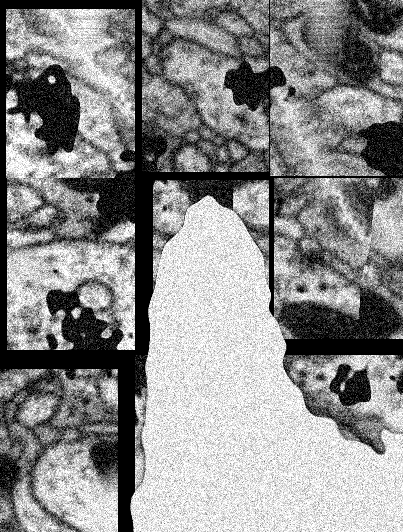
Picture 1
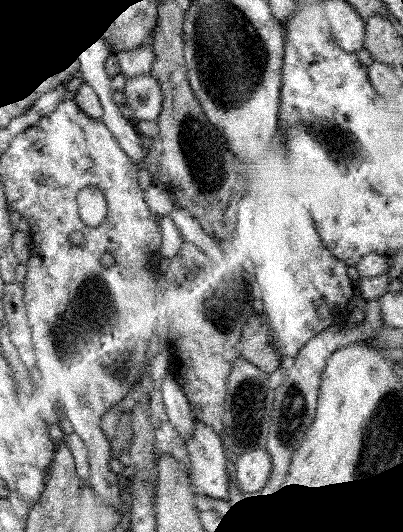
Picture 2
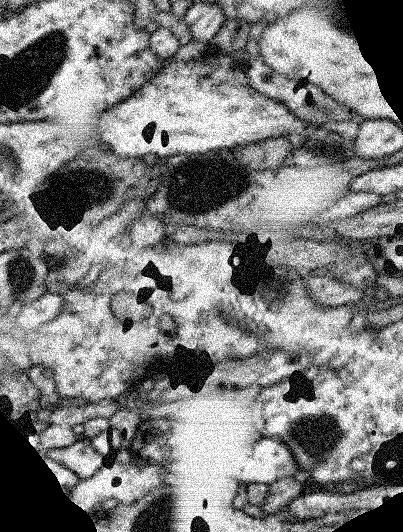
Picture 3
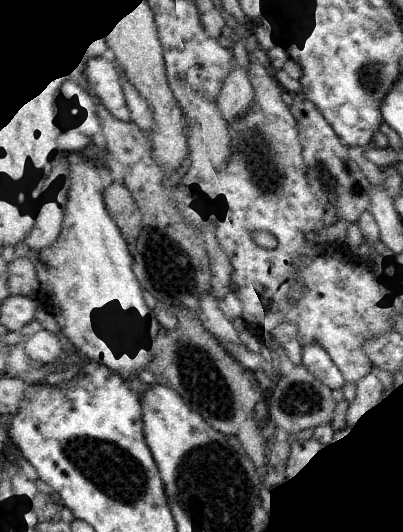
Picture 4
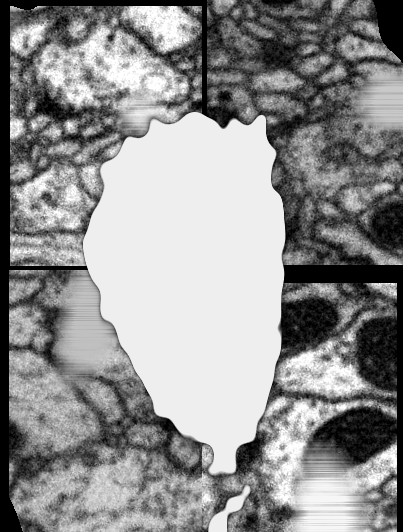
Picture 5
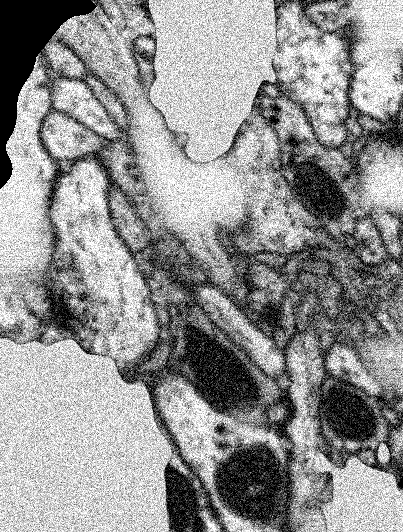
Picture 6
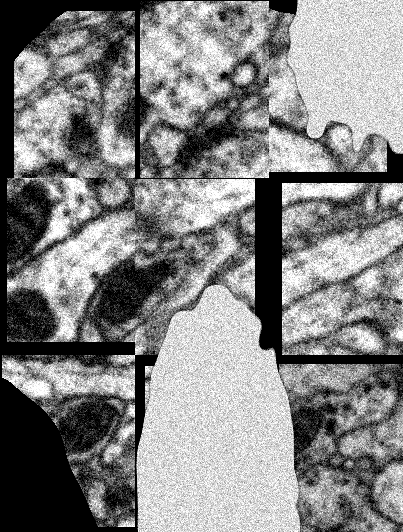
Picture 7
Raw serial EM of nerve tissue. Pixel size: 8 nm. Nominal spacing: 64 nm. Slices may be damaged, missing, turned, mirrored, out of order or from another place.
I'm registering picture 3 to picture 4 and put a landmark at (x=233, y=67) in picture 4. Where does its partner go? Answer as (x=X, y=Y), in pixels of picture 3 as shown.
(x=345, y=298)

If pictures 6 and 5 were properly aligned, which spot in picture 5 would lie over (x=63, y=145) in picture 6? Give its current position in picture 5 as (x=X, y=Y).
(x=22, y=331)

